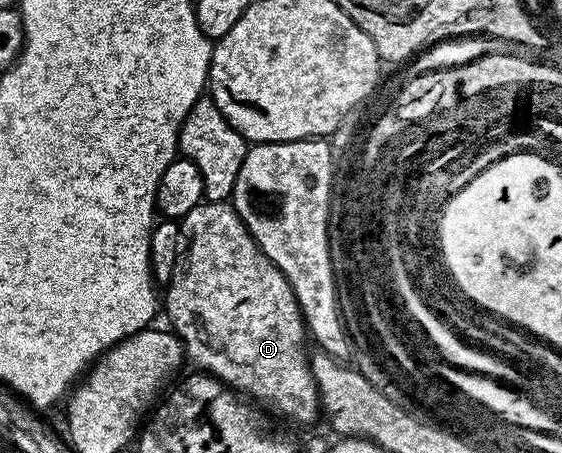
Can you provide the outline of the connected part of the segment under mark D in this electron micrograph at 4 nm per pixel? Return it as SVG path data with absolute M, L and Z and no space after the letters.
M202 202L196 204L186 216L180 217L180 236L178 238L179 251L177 261L173 267L173 277L169 280L167 291L163 296L163 312L169 315L168 327L177 333L181 345L185 347L188 363L204 370L210 376L225 383L225 387L256 402L262 409L270 413L278 412L285 420L293 424L309 424L321 412L321 396L317 392L317 383L313 377L310 353L305 353L305 340L307 342L307 329L305 319L301 314L300 304L292 290L287 278L271 262L271 258L260 249L252 238L252 234L245 228L244 222L237 216L236 210L225 202Z

